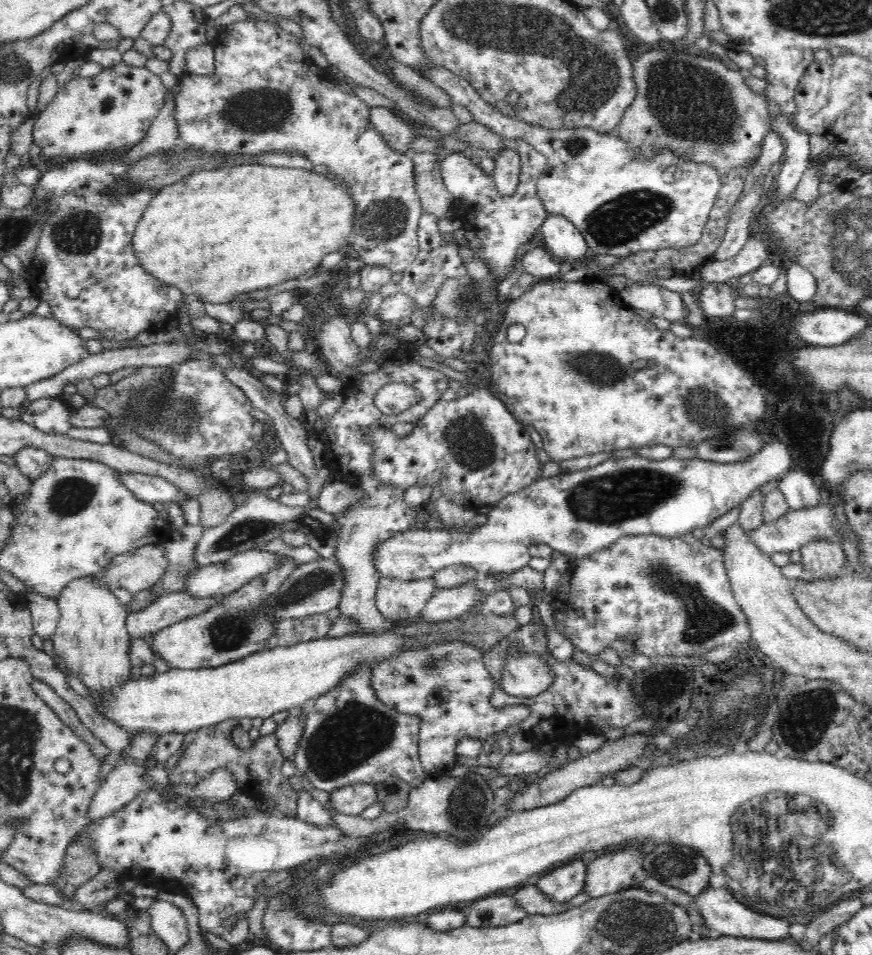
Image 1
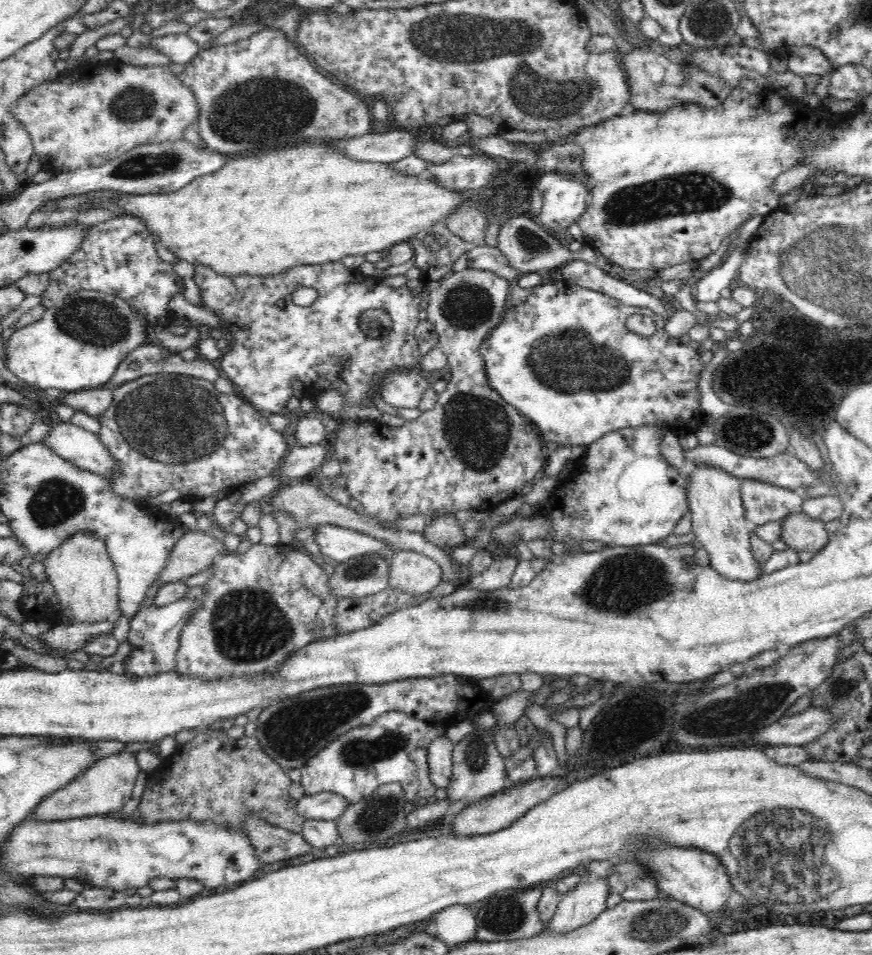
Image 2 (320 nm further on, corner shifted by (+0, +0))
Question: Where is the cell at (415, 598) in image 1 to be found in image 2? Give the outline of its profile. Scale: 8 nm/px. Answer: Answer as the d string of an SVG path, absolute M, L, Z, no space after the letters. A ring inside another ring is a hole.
M410 550L398 551L389 559L389 589L420 596L442 582L442 569L432 558Z

